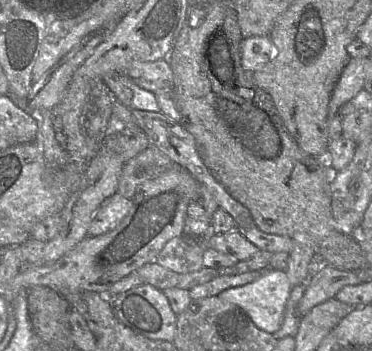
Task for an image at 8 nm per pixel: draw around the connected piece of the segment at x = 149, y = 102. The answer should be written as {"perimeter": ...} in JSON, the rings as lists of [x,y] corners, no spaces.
{"perimeter":[[[125,73],[106,76],[102,80],[106,81],[109,90],[129,109],[160,112],[155,93],[139,87]]]}

